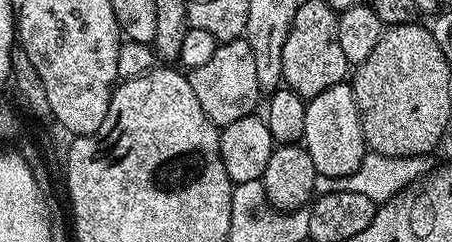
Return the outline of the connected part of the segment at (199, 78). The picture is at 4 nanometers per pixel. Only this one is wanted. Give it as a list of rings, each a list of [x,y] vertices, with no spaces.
[[[244,37],[219,43],[210,60],[205,65],[193,68],[188,78],[192,85],[192,93],[196,93],[196,101],[200,101],[200,109],[204,109],[207,117],[220,129],[259,110],[258,98],[263,92],[256,78],[256,60],[252,53],[252,45],[248,45]]]

